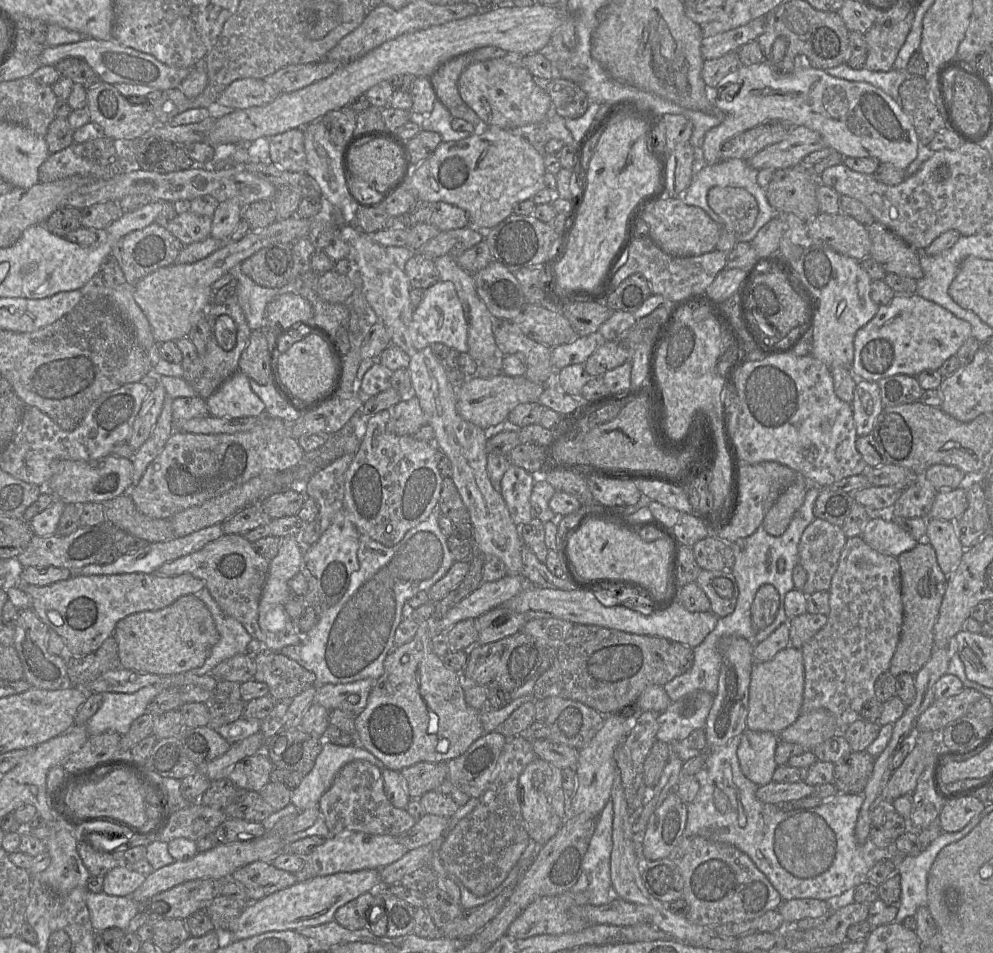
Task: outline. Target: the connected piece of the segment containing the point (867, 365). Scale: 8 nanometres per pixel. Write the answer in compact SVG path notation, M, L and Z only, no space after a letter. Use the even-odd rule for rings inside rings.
M896 294L887 305L879 306L876 315L854 337L851 370L865 381L905 374L917 376L925 370L938 370L971 336L969 322L956 317L940 305L918 294Z

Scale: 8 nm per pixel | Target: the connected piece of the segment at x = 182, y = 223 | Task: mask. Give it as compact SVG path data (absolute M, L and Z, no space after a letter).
M189 210L177 215L166 230L185 246L211 236L211 227L211 217L197 215Z

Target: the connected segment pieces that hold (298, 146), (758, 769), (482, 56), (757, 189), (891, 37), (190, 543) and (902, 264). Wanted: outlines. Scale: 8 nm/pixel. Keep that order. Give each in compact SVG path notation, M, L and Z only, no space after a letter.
M303 129L288 130L270 137L268 141L269 162L290 172L306 173Z
M746 729L740 735L737 756L743 774L757 786L772 781L775 769L775 751L779 742L777 734Z
M486 46L447 61L429 77L437 99L444 104L453 117L464 119L476 127L482 127L480 117L463 101L459 93L459 78L471 63L505 58L507 55L507 51L499 47Z
M730 159L721 161L714 165L707 165L705 163L698 163L698 168L694 174L690 186L687 188L685 193L682 195L682 199L685 204L690 206L696 206L703 209L706 214L713 219L719 225L723 225L723 220L710 208L707 202L708 191L712 187L733 187L733 188L744 188L747 190L757 201L758 204L758 216L753 228L746 234L737 237L736 243L739 242L751 242L759 232L759 230L769 222L773 217L777 215L777 212L769 204L766 197L766 190L759 186L757 182L759 170L751 167L747 161L742 159Z
M911 10L903 20L891 27L872 25L864 34L868 46L865 69L887 72L893 68L897 54L911 29L914 15L915 11Z
M221 524L209 526L193 532L187 536L172 538L164 542L147 543L142 548L129 554L120 555L116 561L111 564L99 565L97 563L90 564L83 567L78 572L74 572L72 575L113 575L113 574L129 574L129 573L145 573L151 574L157 572L157 570L165 563L176 560L180 557L186 556L193 552L196 552L203 548L206 544L218 539L224 534Z
M879 222L867 226L871 240L870 257L887 273L919 280L923 277L919 251Z

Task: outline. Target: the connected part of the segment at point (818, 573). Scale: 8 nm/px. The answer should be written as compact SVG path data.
M815 518L804 530L799 544L799 562L807 573L805 595L829 591L847 537L841 527Z

